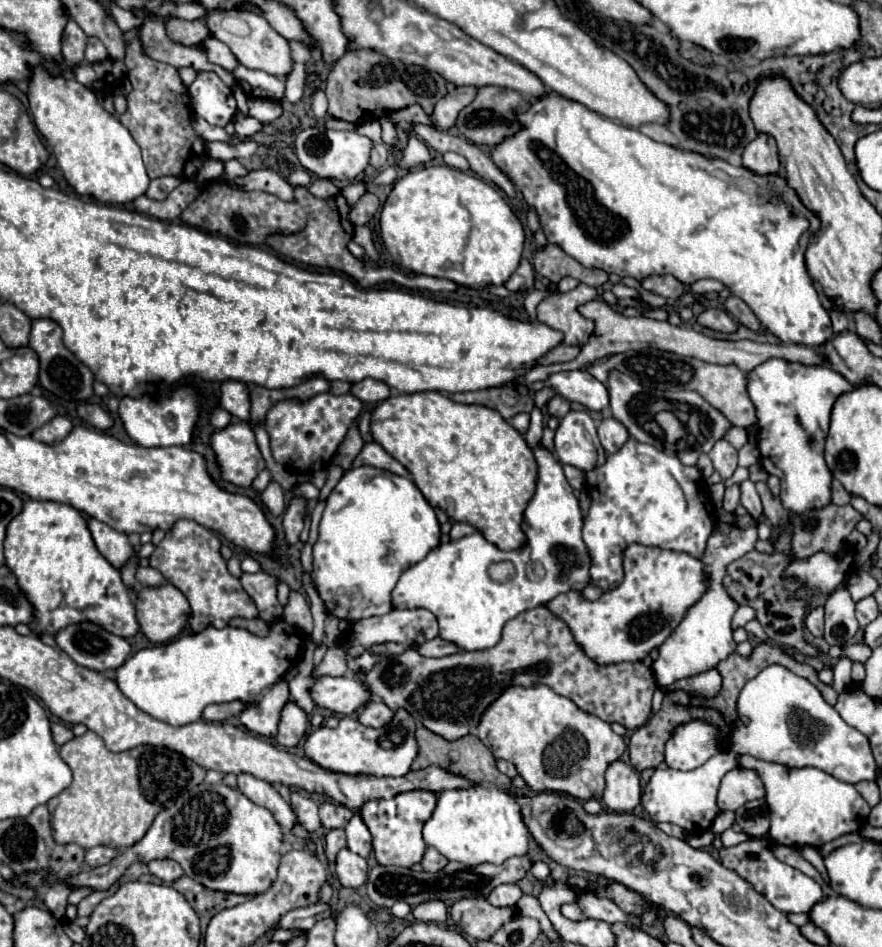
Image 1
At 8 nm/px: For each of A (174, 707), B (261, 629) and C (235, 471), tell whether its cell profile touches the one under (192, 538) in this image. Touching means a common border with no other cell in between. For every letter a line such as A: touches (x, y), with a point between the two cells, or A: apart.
A: touches (207, 627)
B: touches (242, 617)
C: apart

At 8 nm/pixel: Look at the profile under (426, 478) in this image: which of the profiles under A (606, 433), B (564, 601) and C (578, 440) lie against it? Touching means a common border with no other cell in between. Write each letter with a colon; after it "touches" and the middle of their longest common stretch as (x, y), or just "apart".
A: apart
B: apart
C: apart

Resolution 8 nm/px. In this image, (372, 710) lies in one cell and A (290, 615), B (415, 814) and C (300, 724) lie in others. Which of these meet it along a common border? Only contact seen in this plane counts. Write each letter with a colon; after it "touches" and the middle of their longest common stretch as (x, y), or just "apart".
A: apart
B: apart
C: apart

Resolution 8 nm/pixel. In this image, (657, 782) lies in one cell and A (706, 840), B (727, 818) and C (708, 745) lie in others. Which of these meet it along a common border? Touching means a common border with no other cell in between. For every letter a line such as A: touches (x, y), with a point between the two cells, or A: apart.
A: touches (699, 833)
B: touches (713, 819)
C: touches (695, 767)

